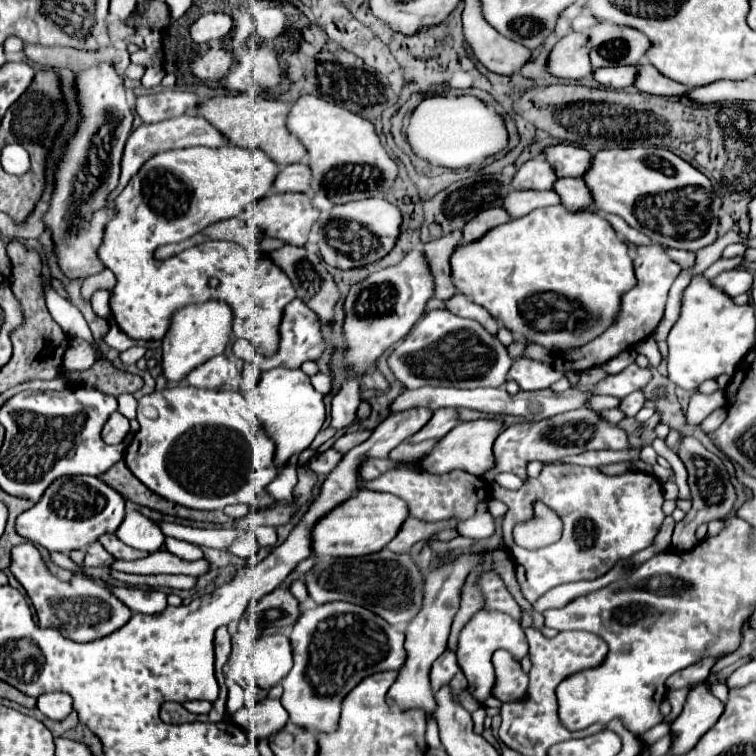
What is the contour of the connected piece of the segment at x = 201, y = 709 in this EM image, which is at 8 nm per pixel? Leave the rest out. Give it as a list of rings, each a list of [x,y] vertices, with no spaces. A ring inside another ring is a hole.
[[[194,700],[194,702],[186,702],[184,708],[192,714],[208,714],[212,710],[212,702],[206,700]]]

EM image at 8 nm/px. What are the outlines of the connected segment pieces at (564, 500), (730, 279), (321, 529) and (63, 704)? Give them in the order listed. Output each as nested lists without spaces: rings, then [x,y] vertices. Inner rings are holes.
[[[554,462],[544,464],[540,476],[528,478],[520,490],[510,492],[496,482],[491,488],[492,498],[498,498],[508,506],[502,522],[504,544],[510,550],[522,594],[528,602],[536,602],[544,592],[558,584],[604,576],[620,560],[628,560],[636,552],[648,548],[664,522],[662,486],[656,476],[644,472],[608,476],[598,468]],[[538,500],[548,504],[562,518],[562,538],[540,550],[518,548],[512,540],[512,528],[516,522],[532,516],[532,508]]]
[[[726,270],[720,276],[716,276],[712,284],[734,298],[752,288],[752,274],[748,270]]]
[[[358,490],[350,496],[342,506],[324,514],[316,524],[312,534],[312,554],[316,558],[334,556],[334,558],[350,558],[350,556],[366,556],[372,552],[382,550],[400,530],[402,522],[408,518],[408,510],[404,500],[394,494],[372,492],[372,490]]]
[[[50,692],[50,694],[42,694],[38,696],[38,704],[36,708],[52,720],[62,720],[72,712],[72,698],[64,692]]]

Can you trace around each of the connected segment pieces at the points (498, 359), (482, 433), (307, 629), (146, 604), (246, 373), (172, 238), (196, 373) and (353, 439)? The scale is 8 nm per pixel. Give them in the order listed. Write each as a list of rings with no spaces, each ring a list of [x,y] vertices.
[[[432,310],[424,314],[412,332],[394,348],[388,366],[406,388],[498,388],[508,380],[510,358],[504,344],[476,320],[454,316],[448,310]]]
[[[478,418],[470,422],[458,424],[452,432],[448,432],[436,446],[434,450],[420,462],[424,470],[430,474],[446,474],[450,470],[466,470],[470,474],[486,474],[486,470],[494,468],[494,438],[498,438],[498,432],[504,430],[504,422],[500,418]]]
[[[326,602],[306,610],[292,628],[290,642],[294,666],[282,678],[282,706],[292,722],[318,732],[330,732],[338,724],[342,698],[366,676],[382,670],[400,670],[406,662],[404,634],[374,612],[350,602]]]
[[[112,588],[112,592],[132,610],[140,614],[160,614],[166,610],[166,594],[160,590],[134,590],[134,588]]]
[[[244,364],[242,371],[242,386],[240,386],[240,390],[242,392],[250,392],[250,390],[254,390],[254,386],[257,385],[258,380],[260,380],[261,371],[251,364]]]
[[[238,146],[182,148],[150,158],[116,198],[116,216],[106,226],[100,260],[114,272],[116,286],[110,310],[118,328],[132,340],[162,340],[166,334],[166,290],[158,286],[162,266],[154,258],[158,246],[182,242],[208,224],[238,216],[250,202],[264,198],[278,166],[260,150]]]
[[[220,354],[194,368],[186,376],[186,382],[196,388],[220,388],[226,378],[228,378],[228,358]]]
[[[356,430],[356,432],[346,432],[346,434],[342,434],[340,438],[336,438],[336,442],[332,444],[332,448],[344,454],[344,452],[348,452],[350,448],[354,448],[354,446],[362,444],[362,442],[364,442],[370,434],[372,434],[372,430]]]

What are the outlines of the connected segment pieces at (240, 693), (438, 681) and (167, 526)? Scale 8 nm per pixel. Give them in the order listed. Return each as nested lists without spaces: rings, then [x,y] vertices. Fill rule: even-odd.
[[[228,682],[228,702],[226,702],[228,718],[242,706],[244,706],[244,690],[242,690],[242,686],[238,686],[236,682]]]
[[[444,652],[444,654],[432,664],[432,670],[430,670],[432,694],[436,694],[436,690],[438,690],[442,684],[448,684],[458,670],[460,670],[460,666],[458,666],[458,662],[456,662],[456,654]]]
[[[156,522],[156,526],[166,534],[174,536],[178,540],[186,540],[196,546],[208,546],[208,548],[218,548],[224,550],[236,536],[242,534],[242,530],[234,528],[190,528],[184,524],[174,524],[174,522]]]

